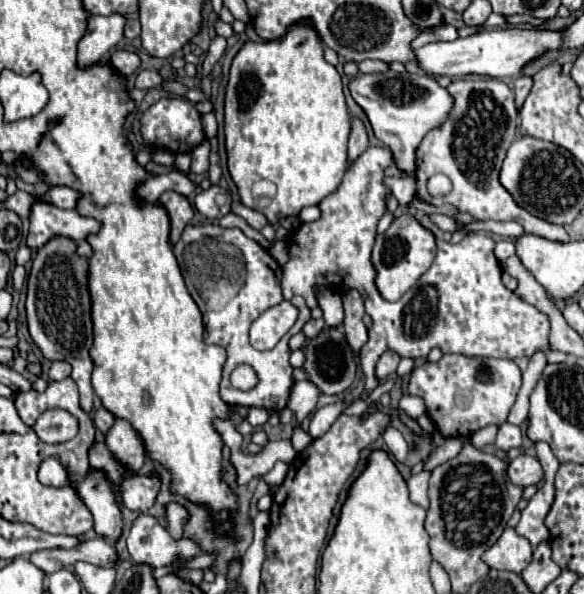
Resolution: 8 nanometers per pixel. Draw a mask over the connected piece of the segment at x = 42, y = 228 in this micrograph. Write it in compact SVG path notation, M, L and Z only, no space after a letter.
M36 203L30 215L30 233L26 245L38 249L46 245L52 237L86 239L86 235L96 233L100 223L92 217L82 217L76 211L64 211L50 203Z

